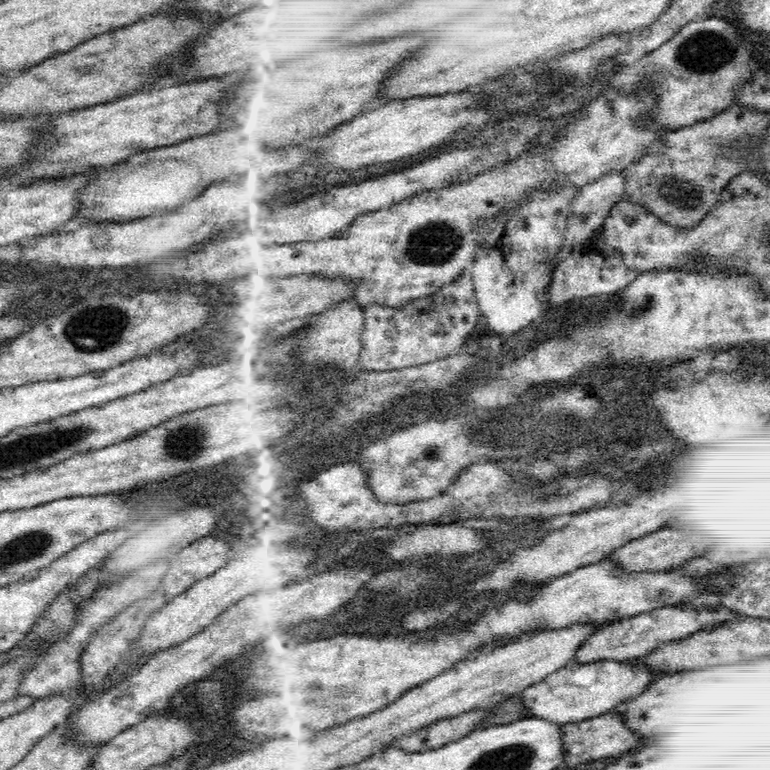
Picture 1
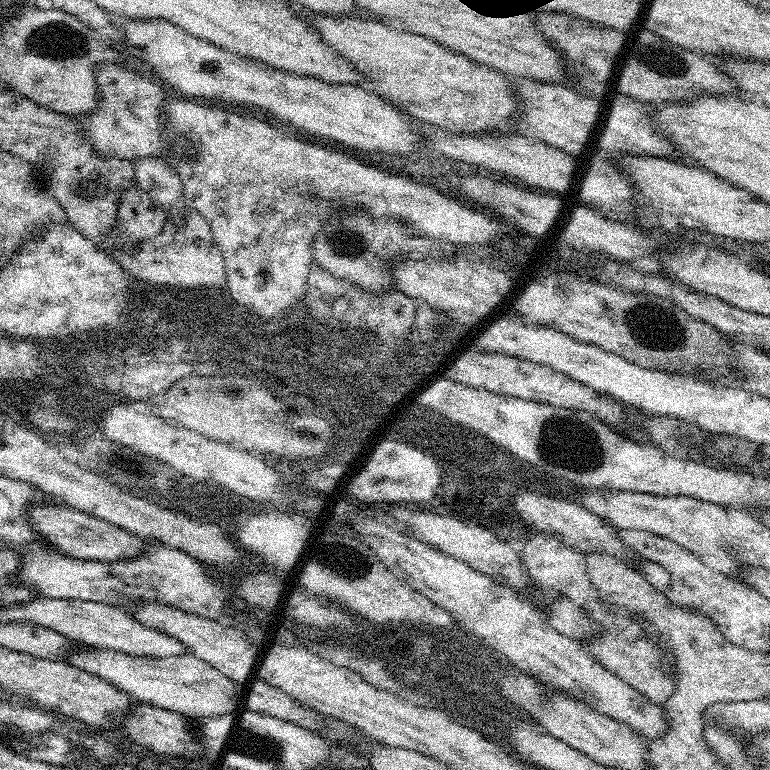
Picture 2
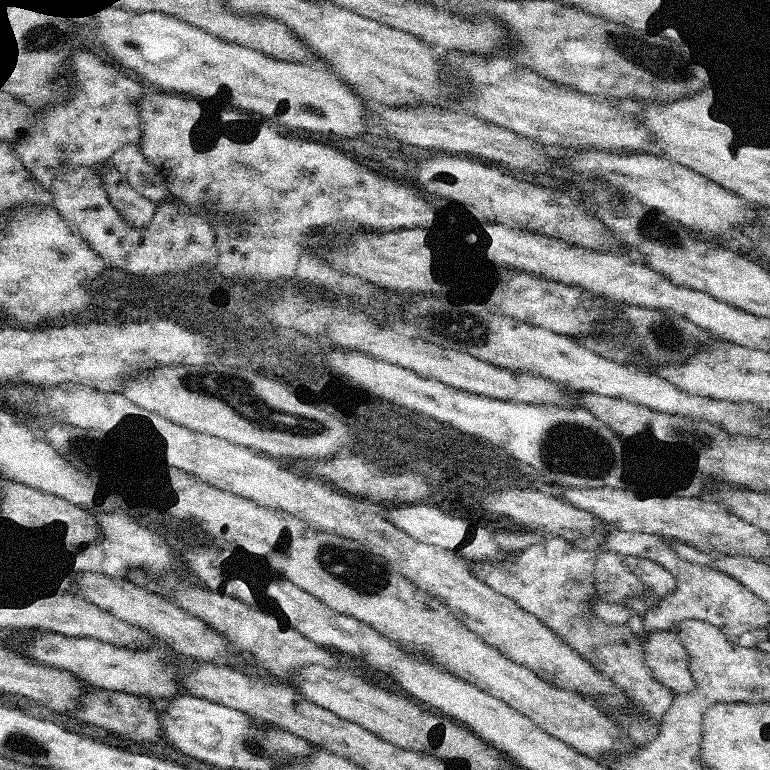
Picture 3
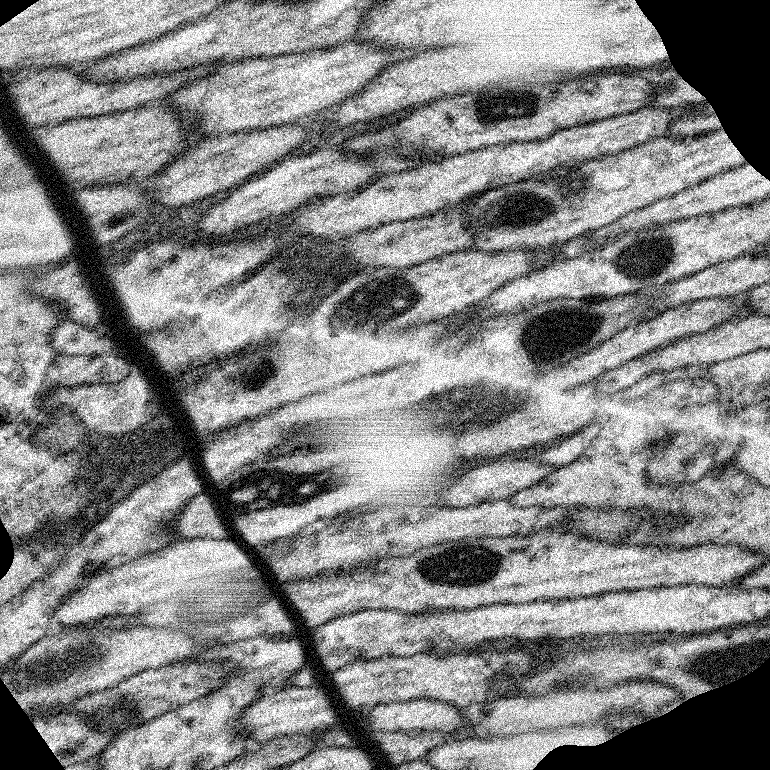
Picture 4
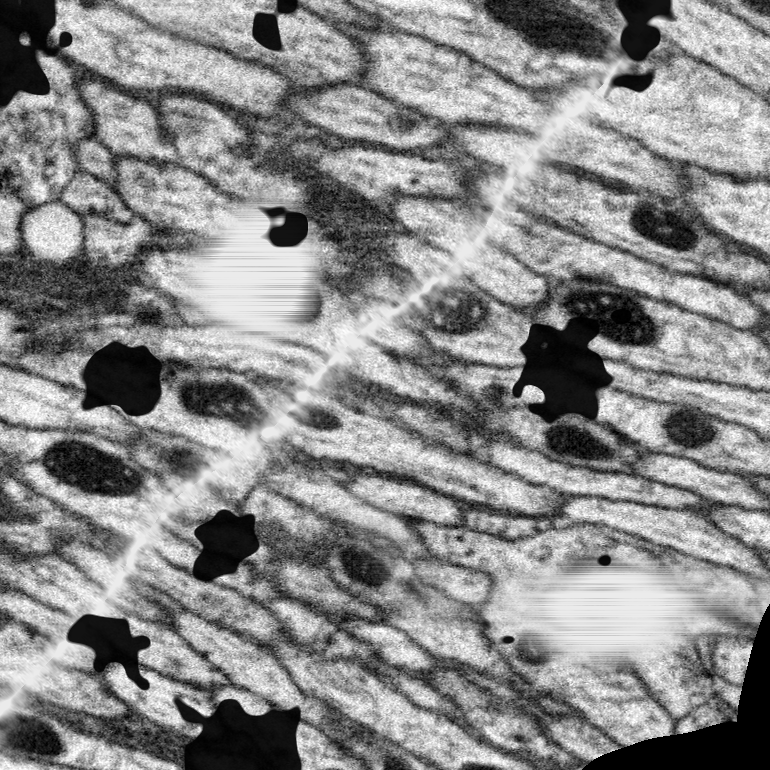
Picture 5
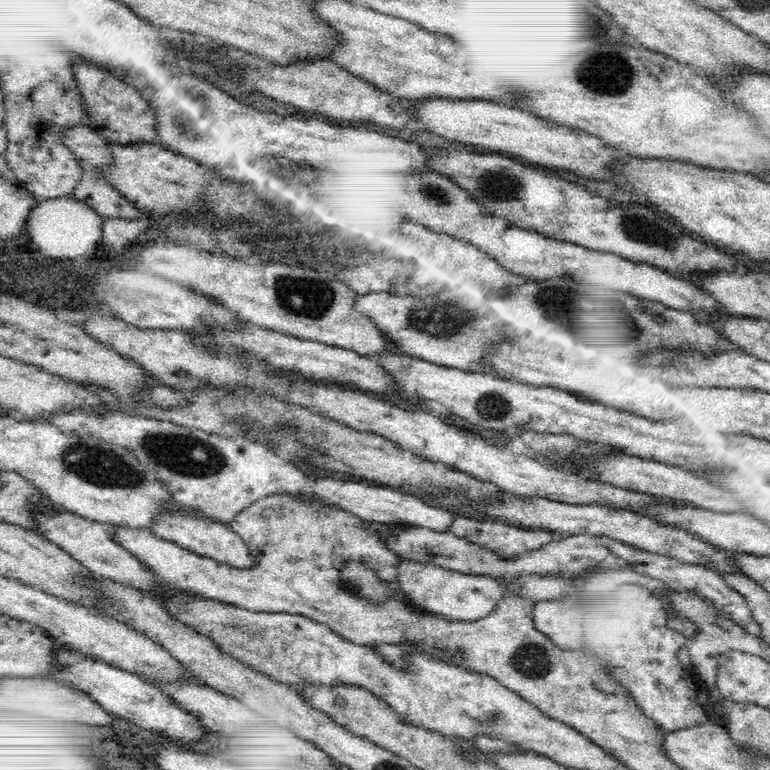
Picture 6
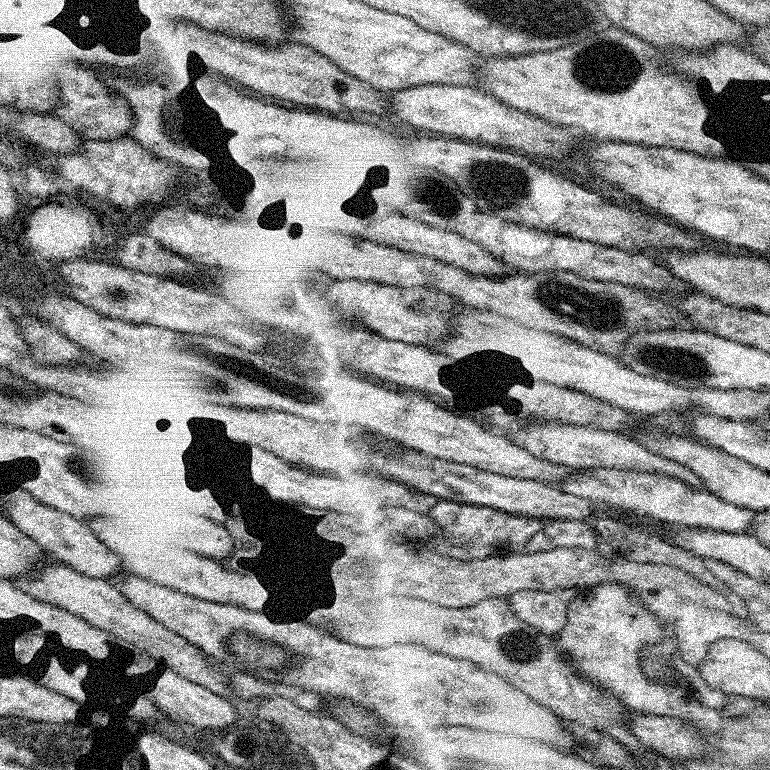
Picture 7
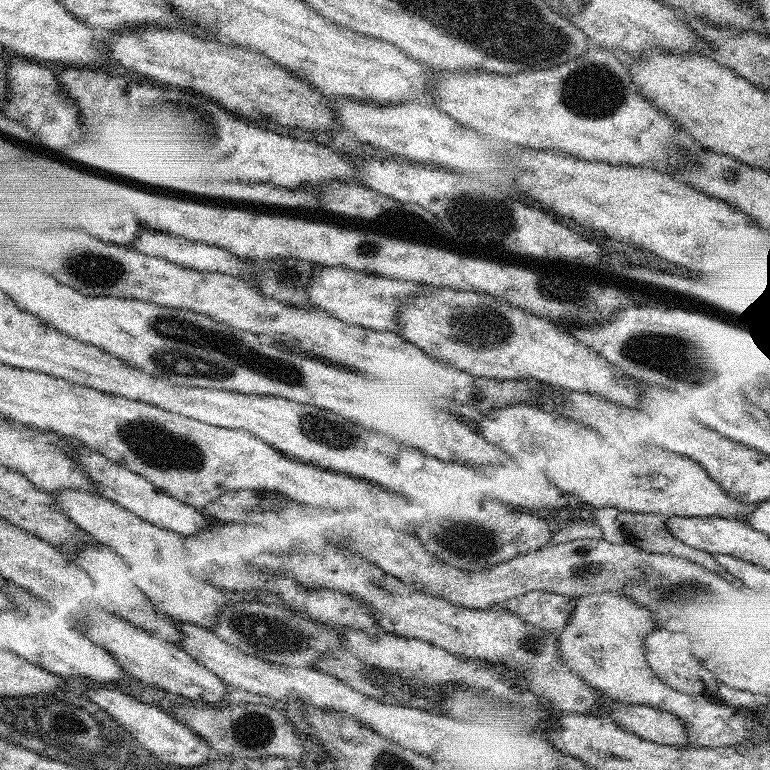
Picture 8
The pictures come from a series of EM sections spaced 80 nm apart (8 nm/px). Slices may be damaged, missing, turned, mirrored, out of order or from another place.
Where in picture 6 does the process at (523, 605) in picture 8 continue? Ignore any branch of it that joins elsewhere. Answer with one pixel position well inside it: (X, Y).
(562, 620)

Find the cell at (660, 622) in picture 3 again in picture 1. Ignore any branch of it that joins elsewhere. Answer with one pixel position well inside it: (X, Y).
(5, 614)

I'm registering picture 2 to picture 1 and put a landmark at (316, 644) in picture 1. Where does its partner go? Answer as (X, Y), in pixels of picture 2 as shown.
(439, 628)

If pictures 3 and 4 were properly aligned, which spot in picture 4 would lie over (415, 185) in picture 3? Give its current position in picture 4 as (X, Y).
(263, 214)

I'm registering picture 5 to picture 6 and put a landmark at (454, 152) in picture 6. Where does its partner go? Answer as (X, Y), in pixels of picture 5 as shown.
(454, 165)

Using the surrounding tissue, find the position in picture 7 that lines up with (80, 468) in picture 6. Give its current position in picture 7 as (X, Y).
(76, 471)

